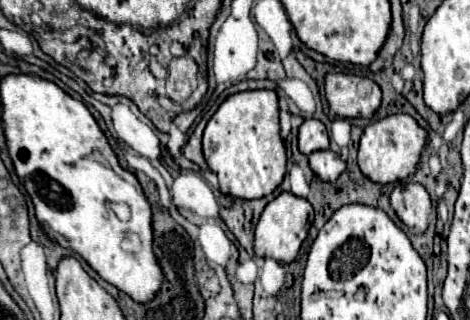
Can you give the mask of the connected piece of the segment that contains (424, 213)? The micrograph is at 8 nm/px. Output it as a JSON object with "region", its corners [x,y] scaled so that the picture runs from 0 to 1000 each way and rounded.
{"region":[[[845,575],[832,600],[832,644],[879,731],[909,719],[917,619],[896,575]]]}

